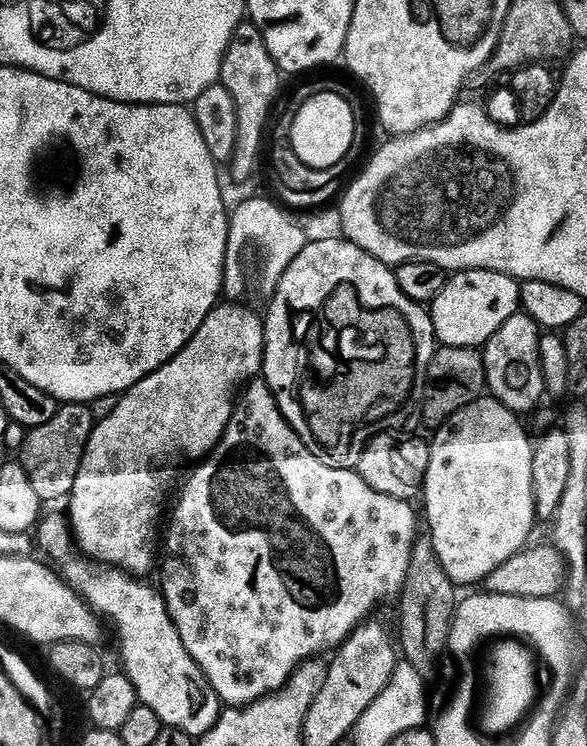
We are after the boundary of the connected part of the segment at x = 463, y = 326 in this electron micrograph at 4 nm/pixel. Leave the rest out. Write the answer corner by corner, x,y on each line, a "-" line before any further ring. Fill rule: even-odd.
481,268
455,273
443,293
434,301
435,307
437,306
434,314
435,327
439,329
444,325
444,320
448,320
448,332
438,332
439,339
446,342
447,347
452,350
468,350
476,346
472,344
479,345
482,338
487,338
500,329
500,324
488,324
488,316
504,312
504,308
508,308
508,300
512,300
514,307
520,308
520,293
514,287
512,277
501,272
487,272
-
468,312
476,312
476,324
480,324
480,316
484,316
484,328
468,324

